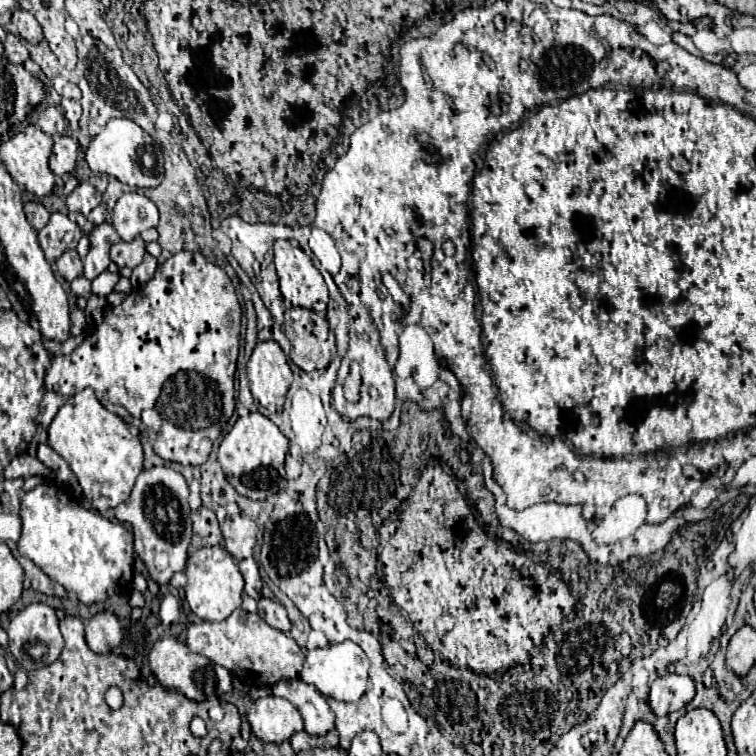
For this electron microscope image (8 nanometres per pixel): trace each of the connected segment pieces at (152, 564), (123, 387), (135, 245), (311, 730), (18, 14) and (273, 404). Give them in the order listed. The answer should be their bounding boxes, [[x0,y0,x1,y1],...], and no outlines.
[[116,466,192,584],[44,252,242,429],[110,236,146,268],[272,680,334,736],[12,10,44,44],[248,342,292,412]]

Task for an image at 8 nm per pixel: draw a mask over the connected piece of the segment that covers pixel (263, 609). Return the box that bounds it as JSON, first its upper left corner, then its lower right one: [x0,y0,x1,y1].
[258,598,292,632]

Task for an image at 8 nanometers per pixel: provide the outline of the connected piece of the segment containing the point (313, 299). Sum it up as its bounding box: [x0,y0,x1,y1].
[274,240,330,312]

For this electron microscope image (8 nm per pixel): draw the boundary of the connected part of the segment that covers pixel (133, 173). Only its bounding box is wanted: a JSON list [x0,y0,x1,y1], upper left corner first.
[86,118,164,188]

